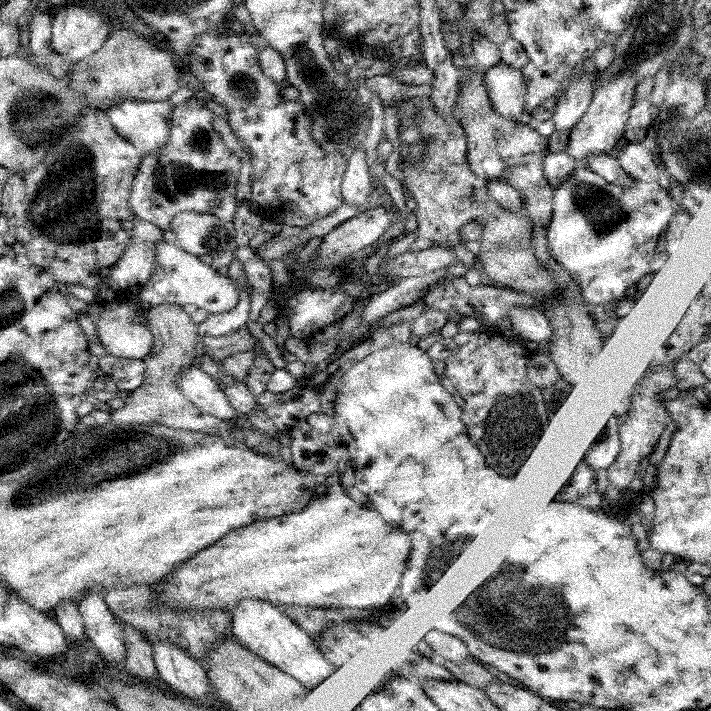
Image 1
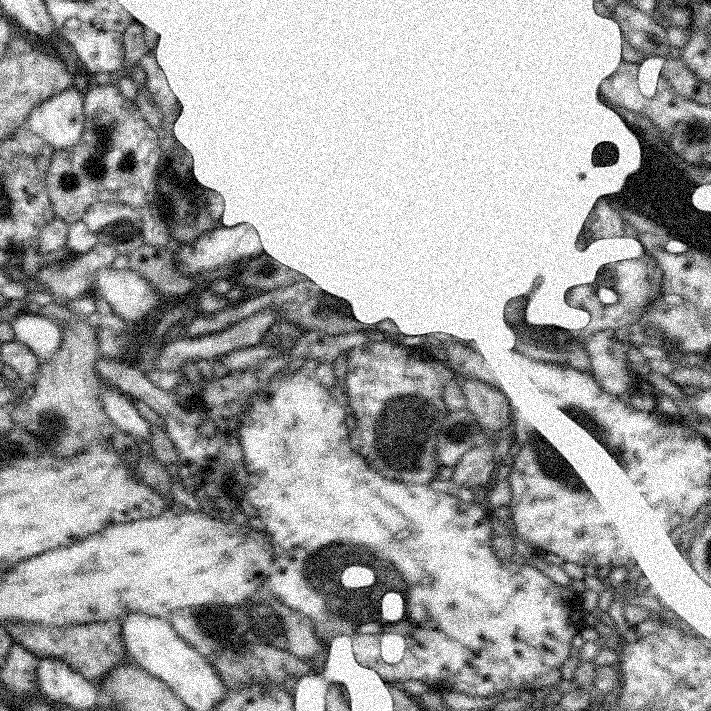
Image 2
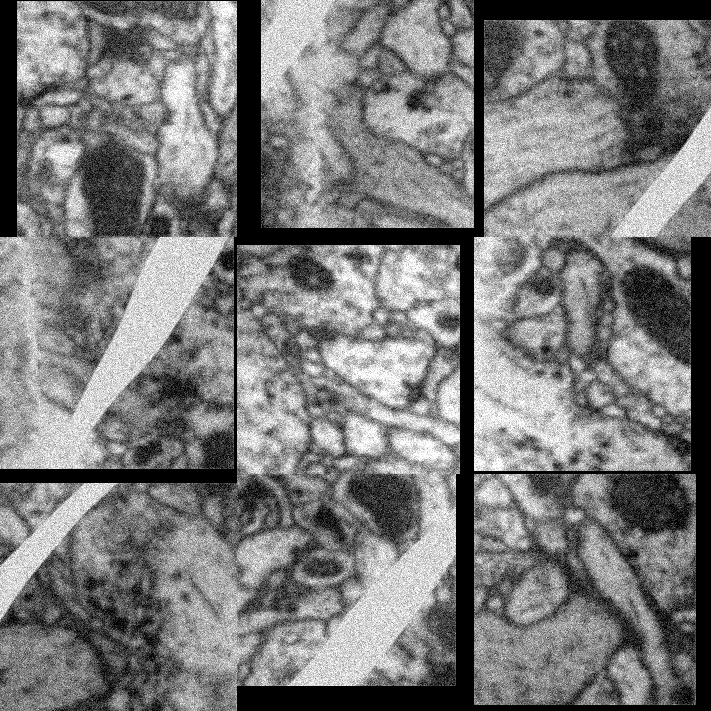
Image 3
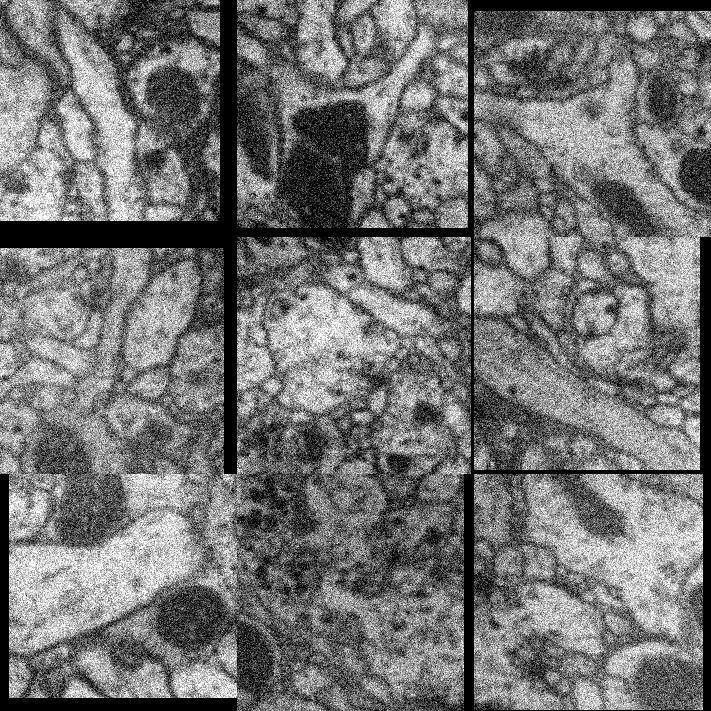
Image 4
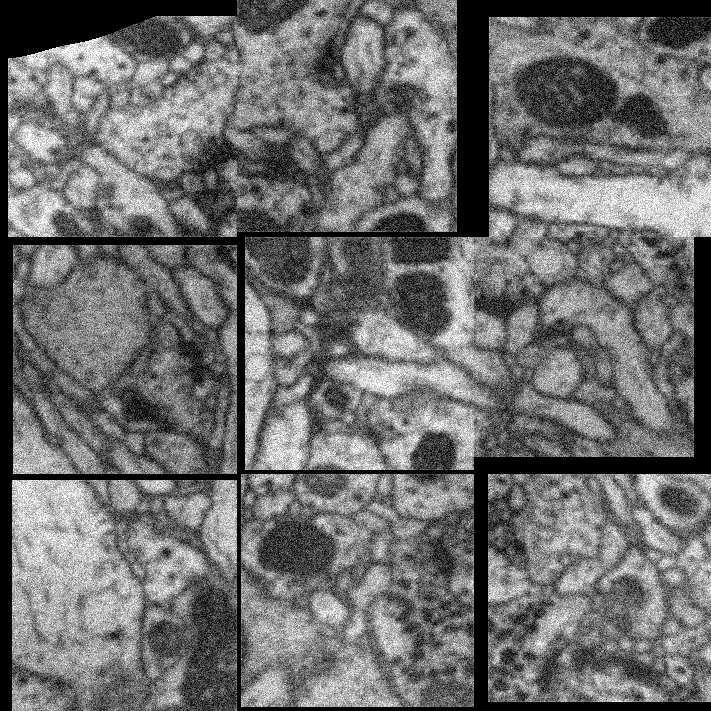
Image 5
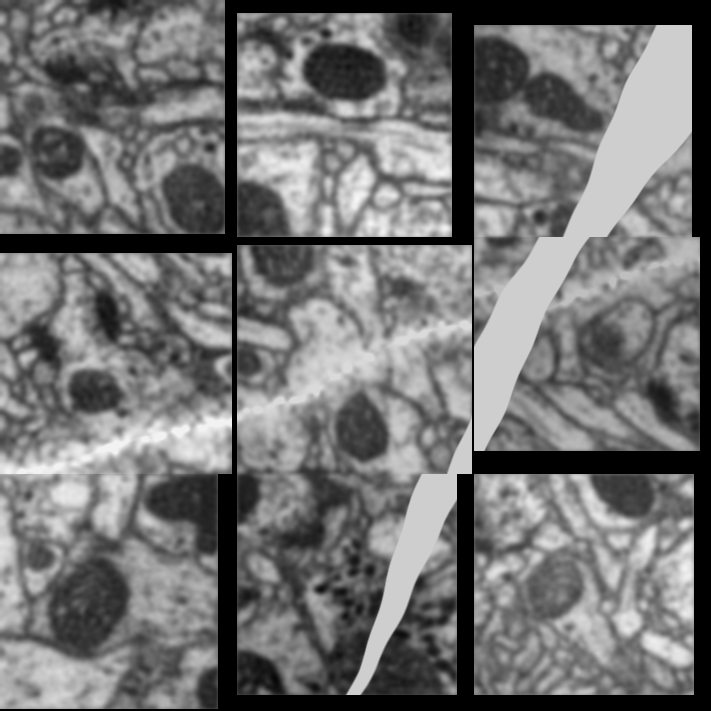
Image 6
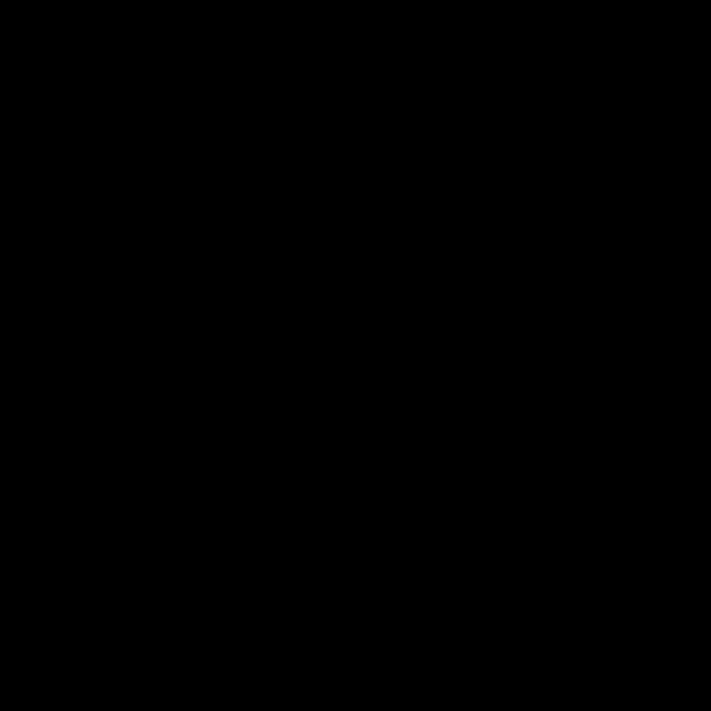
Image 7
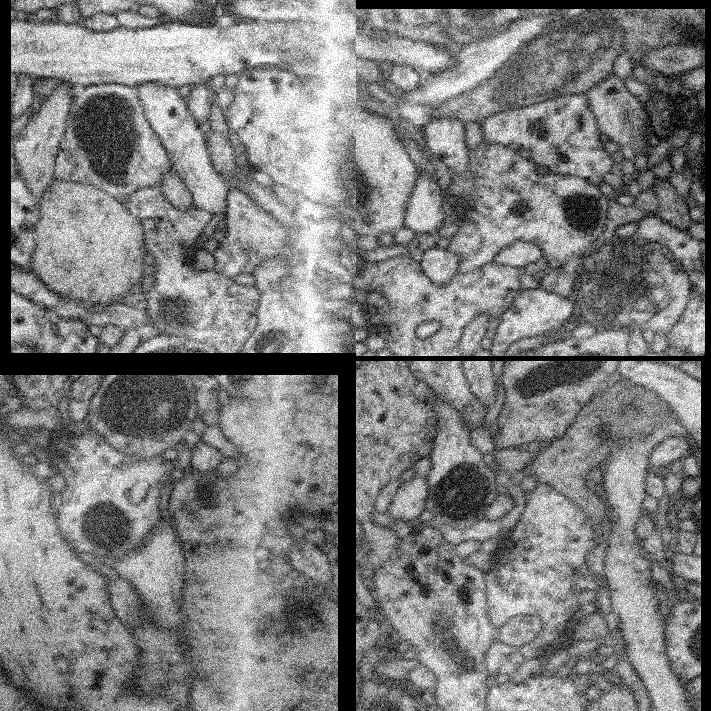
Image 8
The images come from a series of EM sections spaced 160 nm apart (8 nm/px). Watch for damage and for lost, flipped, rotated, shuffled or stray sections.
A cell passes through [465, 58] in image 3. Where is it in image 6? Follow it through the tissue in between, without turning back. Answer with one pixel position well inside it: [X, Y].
[618, 339]

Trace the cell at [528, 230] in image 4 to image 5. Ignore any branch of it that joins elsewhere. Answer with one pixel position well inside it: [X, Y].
[577, 302]

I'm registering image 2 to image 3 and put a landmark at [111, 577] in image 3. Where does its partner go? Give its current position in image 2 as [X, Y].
[226, 477]

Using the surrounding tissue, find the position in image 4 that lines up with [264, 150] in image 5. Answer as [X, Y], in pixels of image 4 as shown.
[202, 18]

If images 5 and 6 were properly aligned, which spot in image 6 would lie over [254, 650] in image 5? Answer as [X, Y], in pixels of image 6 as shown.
[145, 589]

